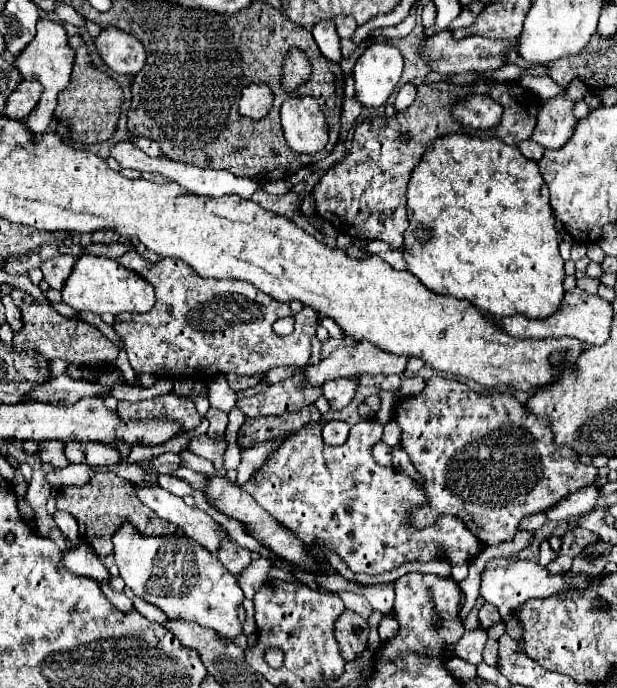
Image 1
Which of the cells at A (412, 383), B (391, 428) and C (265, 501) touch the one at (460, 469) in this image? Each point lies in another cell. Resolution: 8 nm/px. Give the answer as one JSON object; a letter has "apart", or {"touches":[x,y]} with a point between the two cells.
{"A":{"touches":[419,392]},"B":{"touches":[400,428]},"C":{"touches":[439,516]}}

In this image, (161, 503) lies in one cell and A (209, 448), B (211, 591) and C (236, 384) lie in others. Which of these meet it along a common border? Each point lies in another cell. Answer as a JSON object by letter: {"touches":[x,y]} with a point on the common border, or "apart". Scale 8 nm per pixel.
{"A":"apart","B":{"touches":[200,544]},"C":"apart"}

